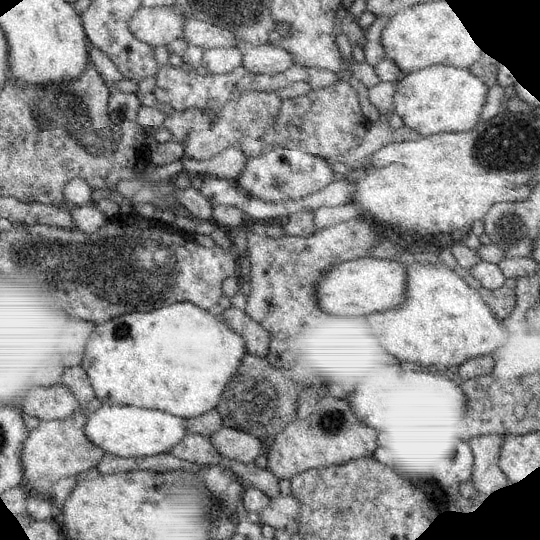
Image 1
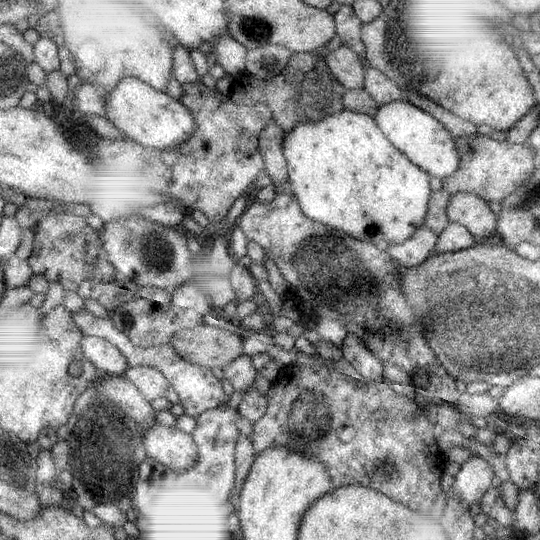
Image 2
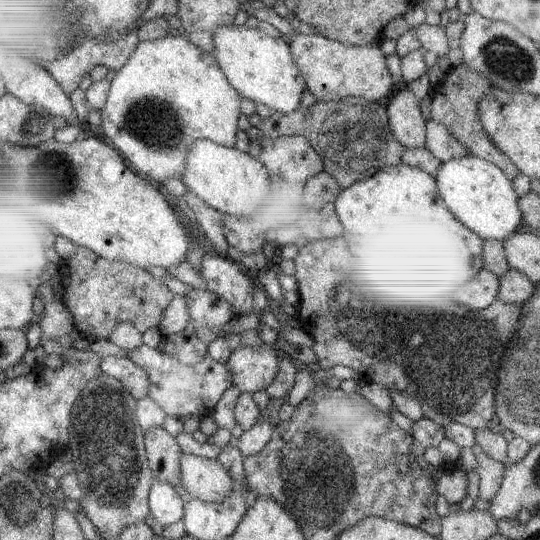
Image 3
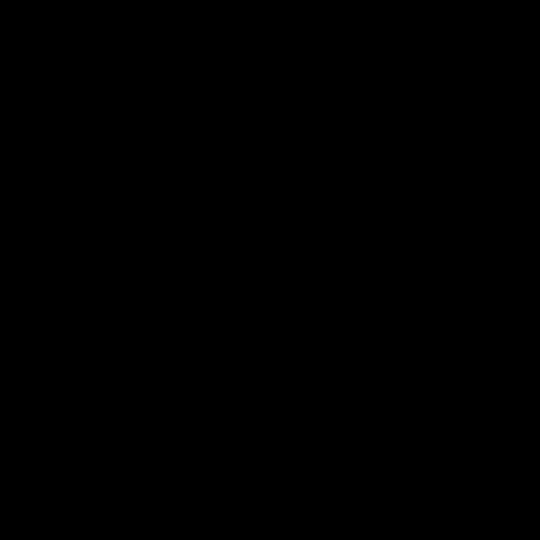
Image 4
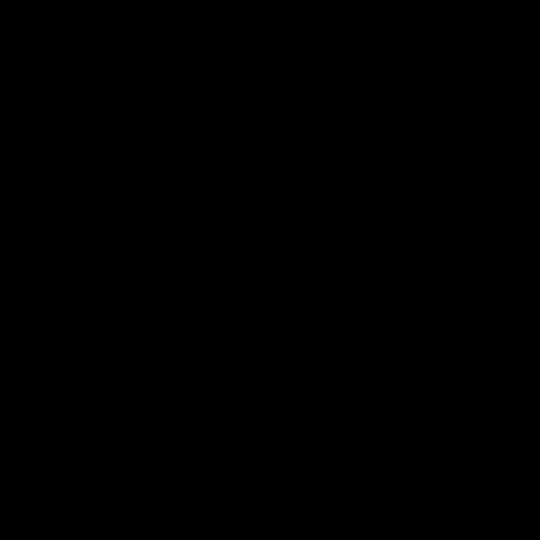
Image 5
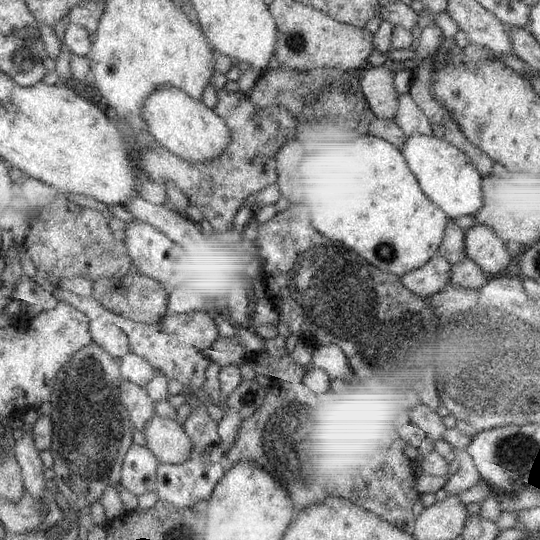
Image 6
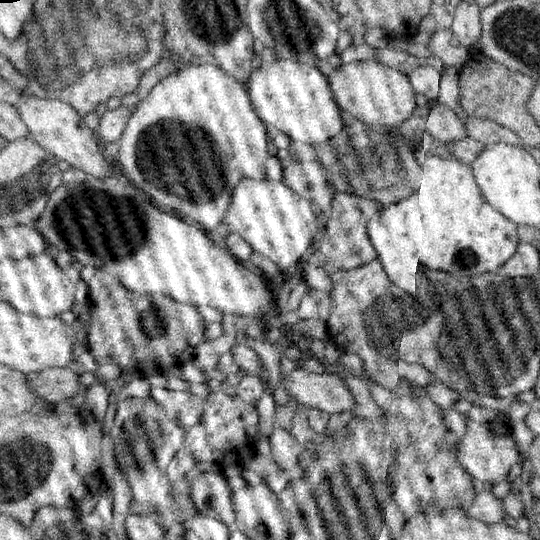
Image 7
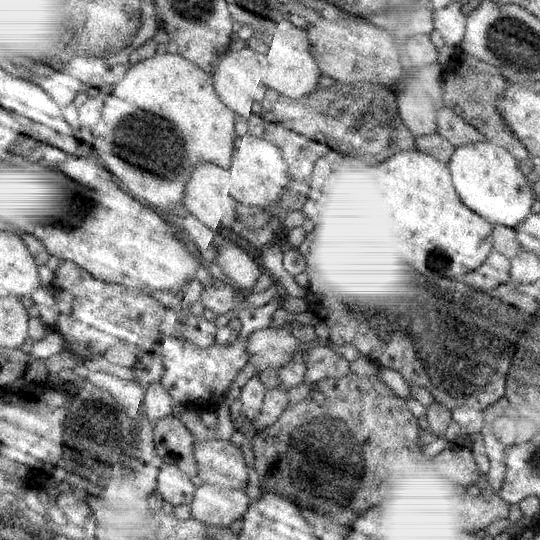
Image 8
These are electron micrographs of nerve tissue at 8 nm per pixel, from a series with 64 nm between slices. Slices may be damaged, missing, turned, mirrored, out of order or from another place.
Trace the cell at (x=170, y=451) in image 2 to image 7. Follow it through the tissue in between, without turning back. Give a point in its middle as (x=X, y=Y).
(x=258, y=512)

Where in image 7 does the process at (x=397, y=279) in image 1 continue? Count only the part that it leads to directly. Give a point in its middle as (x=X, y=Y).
(x=270, y=217)

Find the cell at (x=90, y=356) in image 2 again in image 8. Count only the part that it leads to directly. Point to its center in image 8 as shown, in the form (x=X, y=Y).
(x=130, y=396)

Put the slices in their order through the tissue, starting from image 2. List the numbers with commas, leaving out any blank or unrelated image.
2, 1, 6, 3, 8, 7

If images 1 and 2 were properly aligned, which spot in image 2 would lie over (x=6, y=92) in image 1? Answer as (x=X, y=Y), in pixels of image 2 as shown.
(x=338, y=484)

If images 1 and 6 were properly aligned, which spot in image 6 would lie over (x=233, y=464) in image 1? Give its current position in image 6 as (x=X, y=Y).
(x=392, y=77)

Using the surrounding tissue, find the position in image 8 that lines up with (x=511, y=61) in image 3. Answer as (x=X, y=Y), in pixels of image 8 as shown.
(x=519, y=43)

